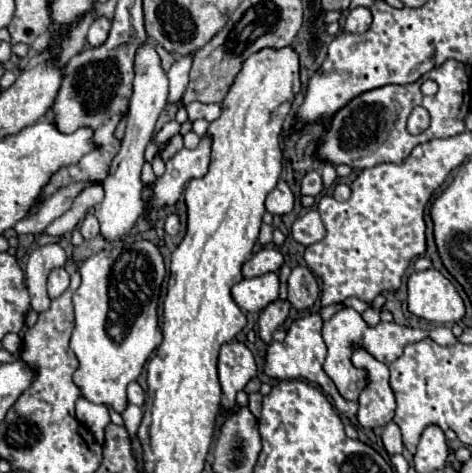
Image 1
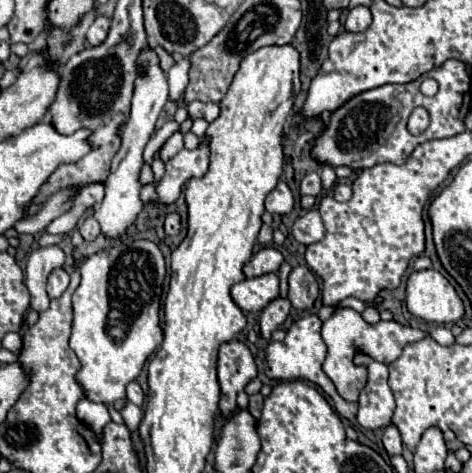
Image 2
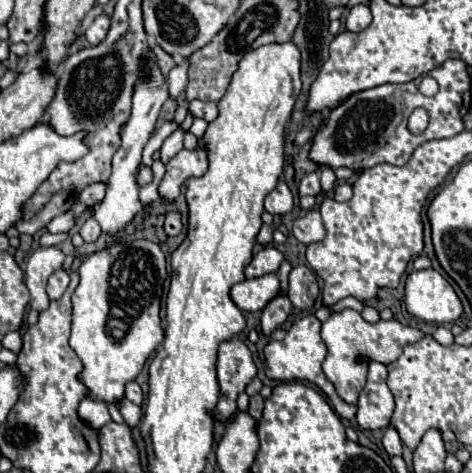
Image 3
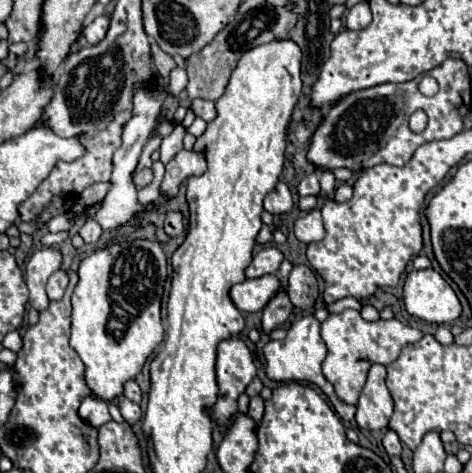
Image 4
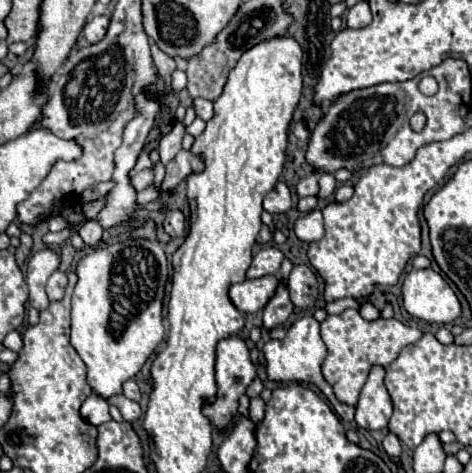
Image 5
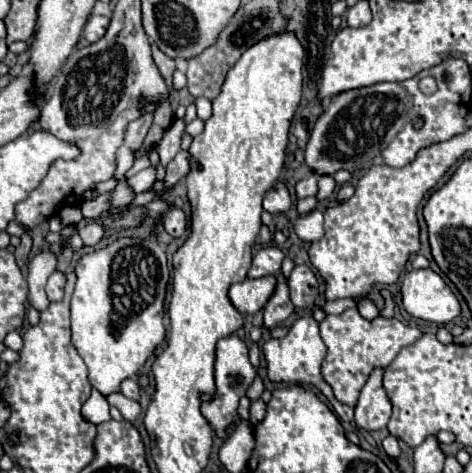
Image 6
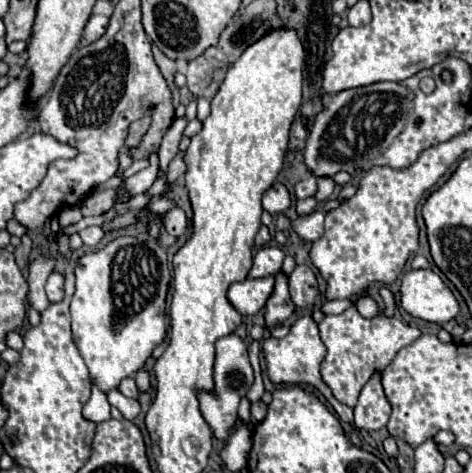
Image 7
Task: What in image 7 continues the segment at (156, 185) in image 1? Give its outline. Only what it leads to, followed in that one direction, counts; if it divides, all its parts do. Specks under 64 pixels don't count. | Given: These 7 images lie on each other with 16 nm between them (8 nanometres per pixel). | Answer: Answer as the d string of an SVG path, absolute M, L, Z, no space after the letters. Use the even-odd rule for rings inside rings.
M180 152L168 166L168 172L166 172L166 184L174 184L178 178L182 178L186 174L186 160L184 160L186 152Z

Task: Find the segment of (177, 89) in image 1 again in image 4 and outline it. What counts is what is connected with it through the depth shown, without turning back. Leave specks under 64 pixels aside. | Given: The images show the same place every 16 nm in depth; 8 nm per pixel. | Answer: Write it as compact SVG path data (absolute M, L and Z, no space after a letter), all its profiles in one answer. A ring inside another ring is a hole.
M176 66L172 72L170 72L170 94L172 96L178 96L188 84L188 78L186 78L186 66Z

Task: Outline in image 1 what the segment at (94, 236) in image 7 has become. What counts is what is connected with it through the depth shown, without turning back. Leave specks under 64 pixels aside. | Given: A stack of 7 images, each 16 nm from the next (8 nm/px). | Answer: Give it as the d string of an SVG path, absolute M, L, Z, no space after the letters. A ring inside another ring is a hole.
M88 214L88 216L82 220L82 224L80 224L80 232L82 232L82 236L84 236L86 240L98 236L100 228L98 228L98 220L96 220L94 214Z

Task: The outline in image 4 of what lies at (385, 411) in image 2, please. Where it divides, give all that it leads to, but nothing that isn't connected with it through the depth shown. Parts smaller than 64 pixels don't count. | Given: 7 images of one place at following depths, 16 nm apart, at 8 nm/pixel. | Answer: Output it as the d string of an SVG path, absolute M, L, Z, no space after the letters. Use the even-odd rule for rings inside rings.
M372 364L368 372L368 382L360 392L356 422L360 428L380 430L388 426L392 410L392 396L386 388L386 366Z

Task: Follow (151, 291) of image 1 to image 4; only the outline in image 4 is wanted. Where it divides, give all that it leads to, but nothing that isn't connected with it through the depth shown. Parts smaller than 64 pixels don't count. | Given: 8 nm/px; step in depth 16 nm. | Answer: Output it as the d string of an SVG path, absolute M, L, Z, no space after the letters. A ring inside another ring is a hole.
M122 240L122 242L114 242L114 244L110 244L102 250L96 250L92 254L88 254L78 266L78 276L80 276L80 282L78 282L78 286L72 294L72 336L70 336L70 344L76 350L76 354L80 356L80 360L84 362L84 382L88 384L90 394L94 398L104 400L104 402L112 402L116 396L122 396L124 384L128 380L136 378L136 374L142 370L144 362L148 360L148 356L164 340L164 328L162 328L162 318L160 318L160 302L162 302L162 294L164 294L164 282L166 282L166 276L168 276L166 256L164 256L162 246L158 242L152 242L152 240Z

